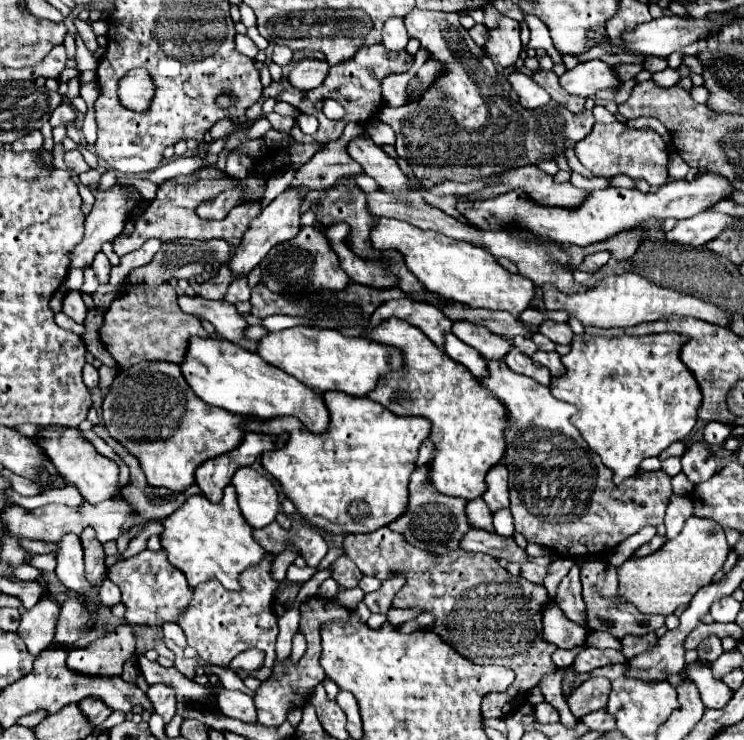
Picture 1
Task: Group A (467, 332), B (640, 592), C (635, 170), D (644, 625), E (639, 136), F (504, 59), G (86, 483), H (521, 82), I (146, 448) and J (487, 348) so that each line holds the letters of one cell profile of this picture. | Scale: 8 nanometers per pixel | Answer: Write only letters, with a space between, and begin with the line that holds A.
A J
B
C E
D
F
G
H
I

